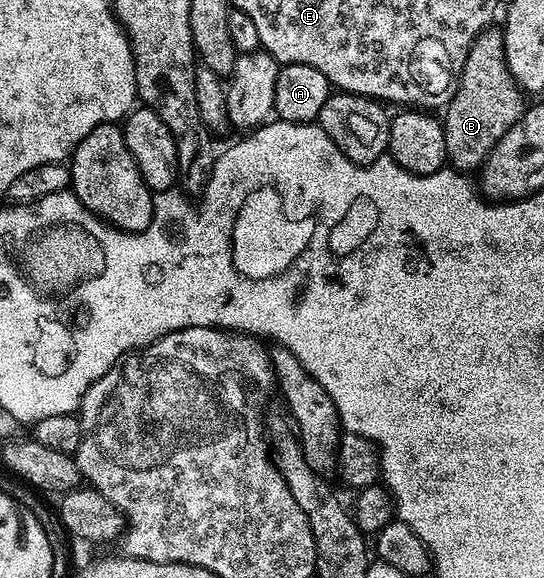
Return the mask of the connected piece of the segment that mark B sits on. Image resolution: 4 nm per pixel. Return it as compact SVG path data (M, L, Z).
M497 27L484 29L475 39L467 55L467 63L463 63L455 95L444 110L445 155L448 164L458 171L480 170L491 155L495 143L499 143L499 139L503 139L503 135L515 127L526 108L526 94L517 86L517 80L507 67L504 32Z

